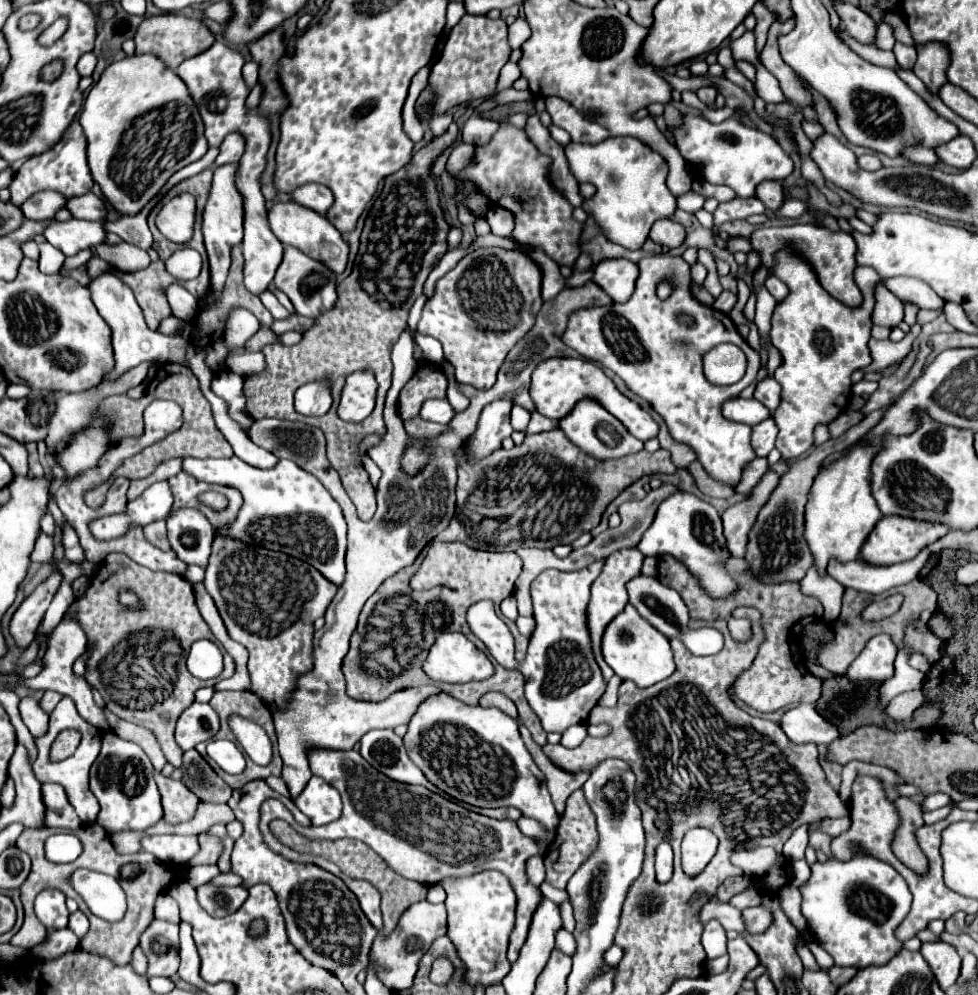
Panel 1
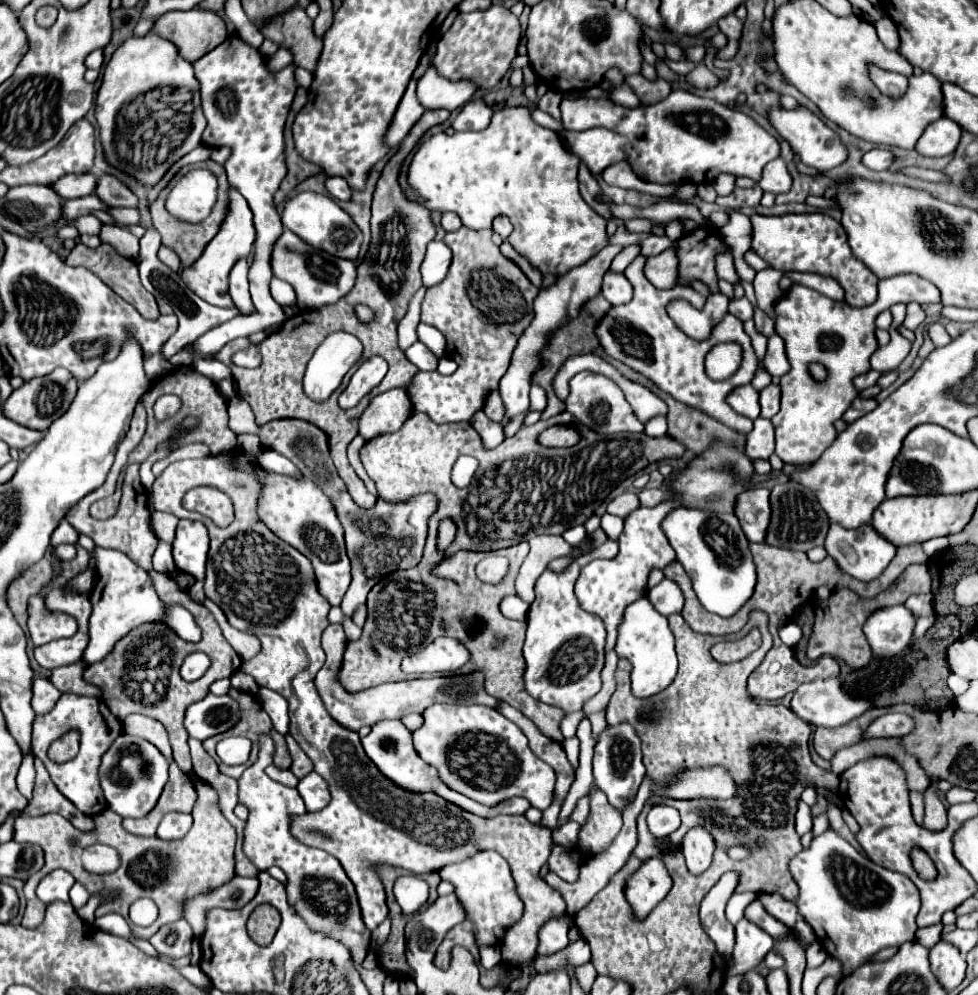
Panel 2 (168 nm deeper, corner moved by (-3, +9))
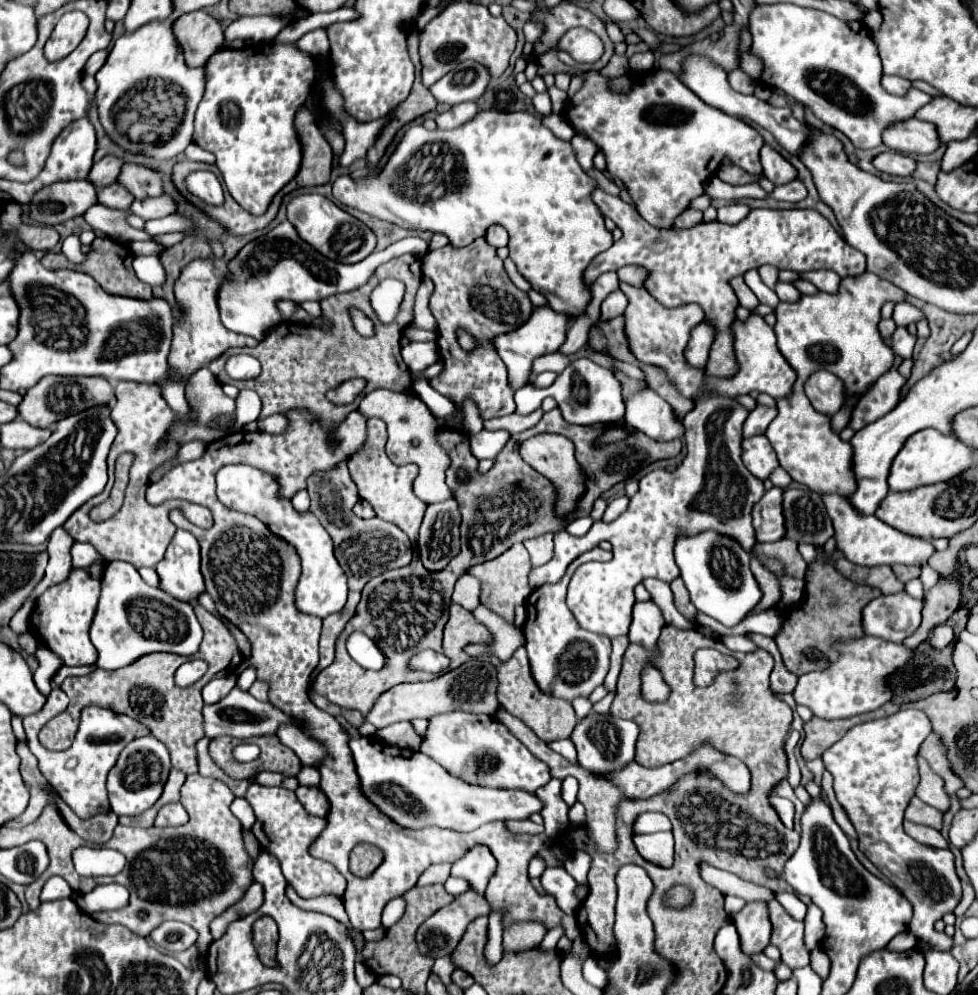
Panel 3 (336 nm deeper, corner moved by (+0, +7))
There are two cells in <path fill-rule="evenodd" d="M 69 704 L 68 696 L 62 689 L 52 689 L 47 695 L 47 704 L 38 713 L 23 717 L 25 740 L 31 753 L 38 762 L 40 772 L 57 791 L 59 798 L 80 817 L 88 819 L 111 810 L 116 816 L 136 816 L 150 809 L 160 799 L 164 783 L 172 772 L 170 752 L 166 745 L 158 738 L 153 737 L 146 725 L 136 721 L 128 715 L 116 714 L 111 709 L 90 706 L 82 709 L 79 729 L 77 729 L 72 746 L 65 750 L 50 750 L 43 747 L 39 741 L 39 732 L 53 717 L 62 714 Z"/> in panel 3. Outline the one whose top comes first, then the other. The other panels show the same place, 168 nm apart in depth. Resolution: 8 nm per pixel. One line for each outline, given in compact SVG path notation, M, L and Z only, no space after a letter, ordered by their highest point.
M52 689L47 695L47 704L38 713L23 717L25 740L31 753L38 762L40 772L57 791L59 798L80 817L88 819L110 810L108 790L106 788L108 772L116 763L118 756L133 739L146 737L151 732L146 725L128 715L116 714L111 709L90 706L82 709L79 729L72 746L65 750L50 750L39 741L39 732L53 717L62 714L69 704L68 696L62 689Z
M150 734L133 739L108 772L106 788L110 810L116 816L136 816L150 809L160 799L172 768L170 752L158 738Z

